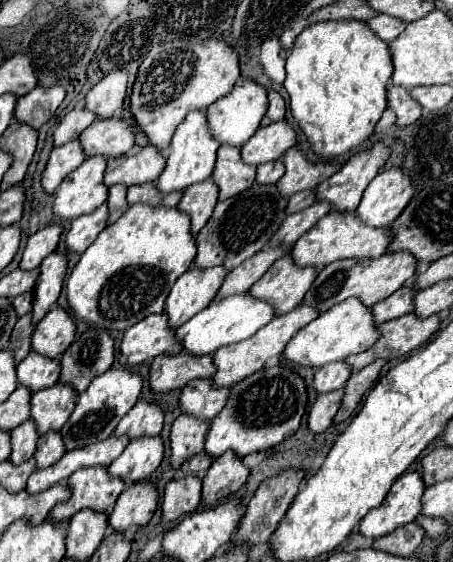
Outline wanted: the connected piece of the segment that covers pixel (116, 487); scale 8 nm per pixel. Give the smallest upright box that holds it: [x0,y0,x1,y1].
[48,465,124,525]

